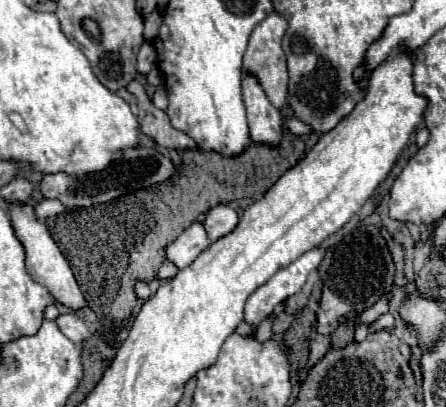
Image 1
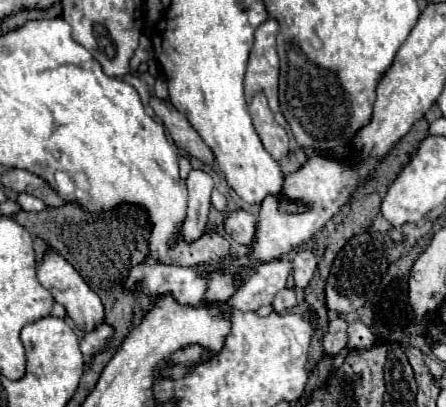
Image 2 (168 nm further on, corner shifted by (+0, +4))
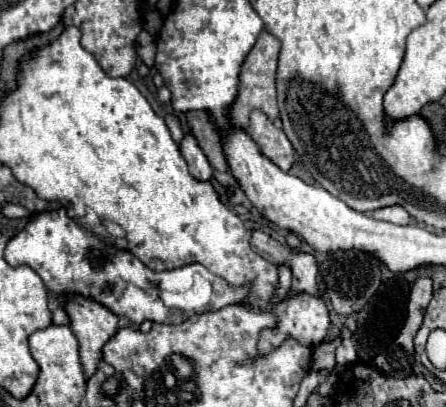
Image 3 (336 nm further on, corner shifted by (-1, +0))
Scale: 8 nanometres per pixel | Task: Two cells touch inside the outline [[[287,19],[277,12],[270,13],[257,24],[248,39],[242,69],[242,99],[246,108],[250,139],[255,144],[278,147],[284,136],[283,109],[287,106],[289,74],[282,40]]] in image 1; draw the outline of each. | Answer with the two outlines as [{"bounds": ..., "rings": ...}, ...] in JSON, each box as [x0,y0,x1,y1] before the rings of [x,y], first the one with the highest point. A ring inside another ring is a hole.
[{"bounds":[242,12,289,111],"rings":[[[277,12],[270,13],[257,24],[248,39],[244,53],[242,69],[244,75],[252,75],[265,91],[269,102],[277,110],[283,111],[287,106],[289,74],[287,60],[282,49],[282,40],[287,29],[287,19]]]},{"bounds":[242,75,284,147],"rings":[[[252,75],[242,77],[242,99],[252,143],[278,147],[284,136],[283,111],[273,107],[265,91]]]}]

